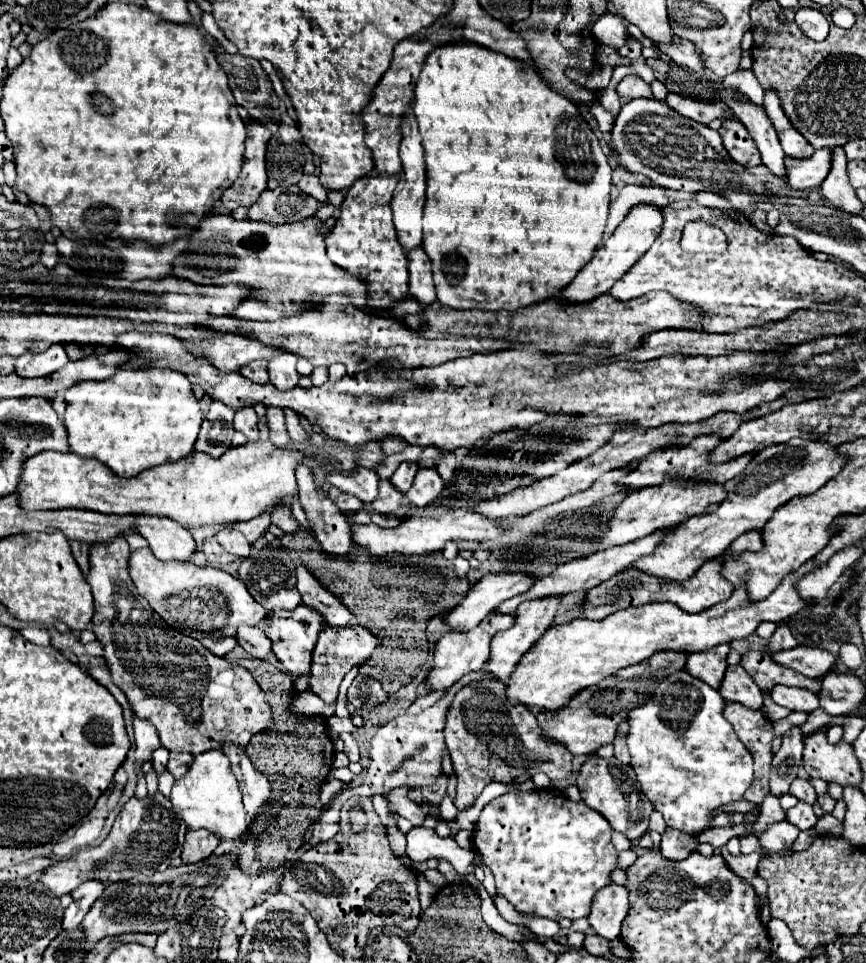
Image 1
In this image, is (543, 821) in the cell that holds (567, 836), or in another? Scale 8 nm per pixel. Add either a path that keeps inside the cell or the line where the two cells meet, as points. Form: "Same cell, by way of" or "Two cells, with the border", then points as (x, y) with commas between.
Same cell, by way of (556, 830)

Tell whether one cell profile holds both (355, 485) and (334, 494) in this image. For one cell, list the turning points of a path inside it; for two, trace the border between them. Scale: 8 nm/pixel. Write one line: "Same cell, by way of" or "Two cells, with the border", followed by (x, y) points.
Two cells, with the border (332, 487), (339, 488), (342, 492), (348, 493), (352, 496), (356, 496), (356, 498), (360, 500), (360, 502), (364, 506)

